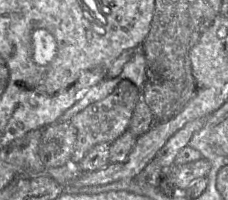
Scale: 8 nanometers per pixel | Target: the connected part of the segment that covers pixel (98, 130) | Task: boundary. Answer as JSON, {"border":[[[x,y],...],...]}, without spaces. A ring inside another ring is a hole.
{"border":[[[128,80],[121,81],[104,99],[87,106],[74,115],[70,122],[77,129],[77,139],[71,161],[79,164],[95,145],[113,143],[128,128],[136,104],[140,100],[140,89]]]}

